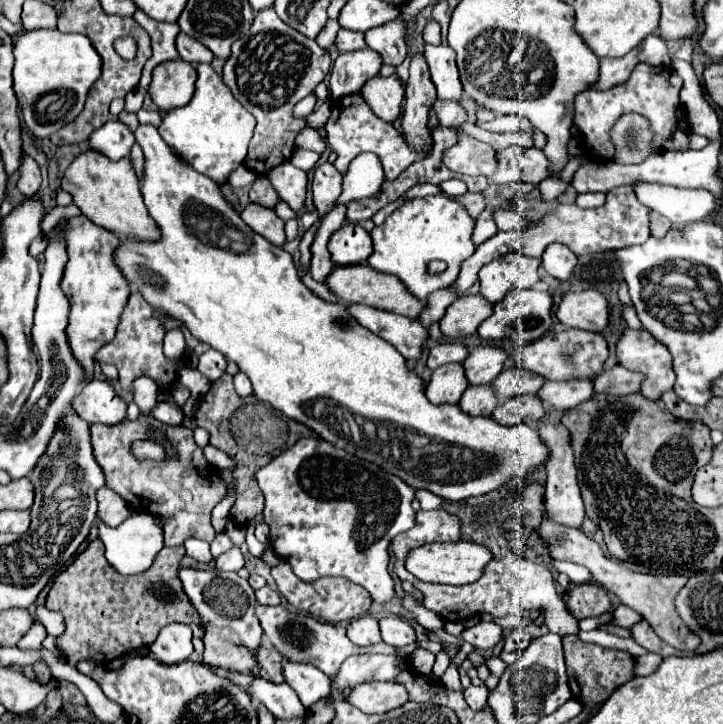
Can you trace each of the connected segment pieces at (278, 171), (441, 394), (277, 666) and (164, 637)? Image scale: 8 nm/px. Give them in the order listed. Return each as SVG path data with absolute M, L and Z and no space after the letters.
M278 164L274 172L268 176L272 188L284 200L294 212L298 212L304 206L306 198L306 172L292 166L292 164Z
M446 364L434 370L426 388L426 396L432 404L458 404L466 388L468 380L462 364Z
M258 648L256 652L256 664L258 664L258 674L270 682L284 682L282 676L282 656L278 656L278 652L274 652L272 648Z
M168 624L148 648L162 664L184 662L192 652L192 630L186 624Z

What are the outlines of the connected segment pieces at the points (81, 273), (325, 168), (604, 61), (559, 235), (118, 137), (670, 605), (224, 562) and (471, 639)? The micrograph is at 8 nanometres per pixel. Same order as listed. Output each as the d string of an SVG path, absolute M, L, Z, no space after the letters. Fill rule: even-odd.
M76 216L70 220L66 230L68 244L68 264L62 278L62 290L70 300L70 324L68 324L68 342L74 356L86 368L88 380L92 378L94 354L98 348L108 344L114 338L120 314L130 294L130 286L122 276L122 270L114 262L114 250L122 244L116 234L106 232L104 228L92 224L86 216Z
M328 162L318 166L314 172L314 180L312 180L312 192L314 192L314 204L316 204L320 220L322 220L326 216L326 212L332 210L334 200L342 192L340 172L336 172L336 168Z
M640 46L622 58L600 58L600 80L598 84L594 84L594 88L608 90L614 84L622 84L634 70L634 66L640 62L638 52L640 52Z
M618 186L608 192L606 204L594 210L582 210L576 204L558 204L556 208L550 208L534 226L528 228L528 232L496 232L492 238L482 242L476 252L462 262L462 270L458 280L452 284L460 294L468 290L476 278L478 270L488 264L494 258L504 256L506 252L520 252L524 256L540 258L546 246L558 242L568 246L574 254L592 254L592 252L606 252L606 250L618 250L634 244L642 244L650 238L648 228L648 208L638 202L634 196L634 190L630 186Z
M108 120L102 128L94 130L88 138L88 146L94 152L100 152L102 156L108 156L110 160L120 160L130 154L130 148L134 144L134 134L118 120Z
M542 520L540 528L538 528L538 538L542 542L546 542L548 554L554 560L566 560L566 562L574 562L574 564L582 564L586 566L594 580L606 588L608 592L616 594L622 604L634 608L638 614L642 614L642 618L654 628L654 632L670 646L674 646L676 650L686 650L686 652L694 652L696 646L700 644L698 636L686 628L684 620L678 616L676 608L674 608L674 596L682 590L682 586L686 584L686 576L680 574L668 574L668 576L652 576L652 574L640 574L634 570L628 570L626 564L618 562L618 560L610 560L604 556L604 552L600 550L598 542L592 540L590 536L586 536L580 528L566 528L562 524L554 524L550 520Z
M232 546L228 552L224 552L218 560L216 560L216 570L232 570L238 572L244 566L244 556L240 552L238 546Z
M482 620L482 622L478 622L476 626L466 628L466 630L460 634L460 638L462 638L464 642L472 644L472 646L478 648L478 650L488 650L488 648L494 648L494 646L500 642L500 638L502 638L502 628L500 628L496 622L492 622L492 620Z

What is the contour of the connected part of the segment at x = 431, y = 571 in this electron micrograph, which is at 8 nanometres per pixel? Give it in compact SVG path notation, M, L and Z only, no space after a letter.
M474 542L426 544L426 546L420 546L420 548L414 548L408 554L406 570L410 574L414 574L418 580L424 580L424 582L442 582L442 584L460 586L460 584L476 582L482 576L484 568L490 560L492 560L492 552L490 552L490 548L486 548L482 544L474 544Z

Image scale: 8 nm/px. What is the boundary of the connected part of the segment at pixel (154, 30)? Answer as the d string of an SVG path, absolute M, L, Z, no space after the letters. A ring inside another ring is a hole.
M136 8L134 16L132 16L152 38L152 56L150 60L144 64L139 86L148 89L152 79L152 71L154 66L166 62L166 60L176 60L178 52L174 46L174 40L180 32L178 24L168 24L168 22L158 22L152 20L150 16L146 16L140 8Z

